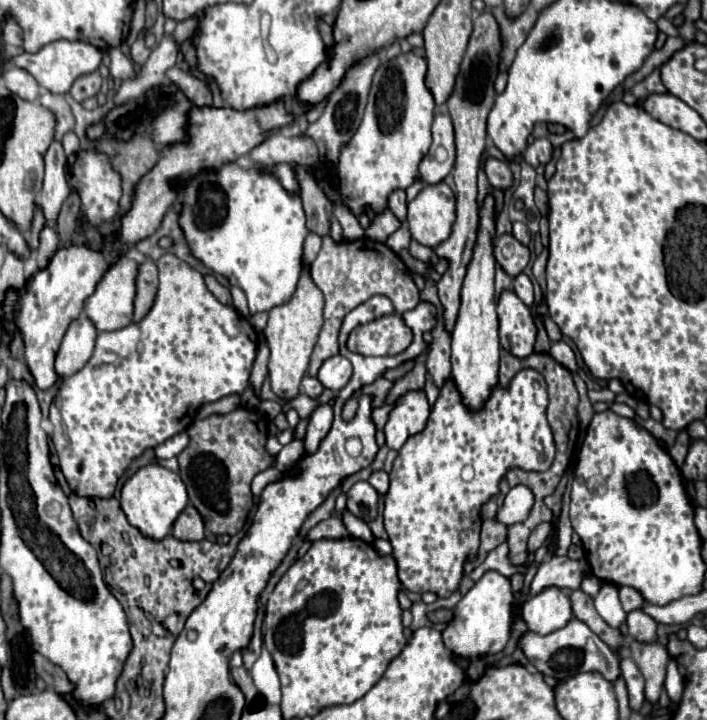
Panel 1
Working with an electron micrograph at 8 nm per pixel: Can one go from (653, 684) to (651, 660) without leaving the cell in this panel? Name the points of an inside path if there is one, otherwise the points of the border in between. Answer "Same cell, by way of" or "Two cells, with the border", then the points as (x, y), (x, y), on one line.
Same cell, by way of (657, 672)

